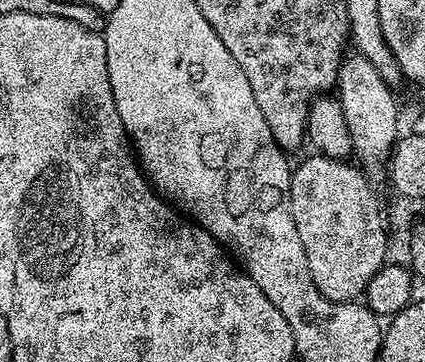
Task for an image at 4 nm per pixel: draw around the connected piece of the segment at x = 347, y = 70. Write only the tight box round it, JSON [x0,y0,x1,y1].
[335,52,399,179]

